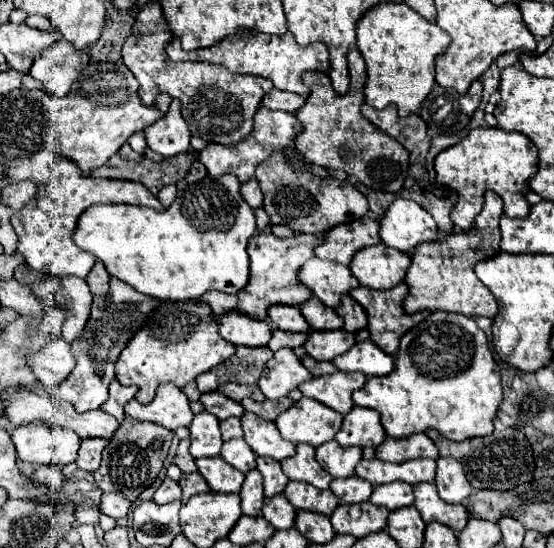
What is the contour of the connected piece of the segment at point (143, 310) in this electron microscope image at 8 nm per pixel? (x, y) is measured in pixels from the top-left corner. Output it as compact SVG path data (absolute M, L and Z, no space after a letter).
M111 276L109 294L93 296L87 328L71 344L77 366L73 368L71 376L67 376L67 380L57 388L59 398L69 400L77 412L97 410L107 400L107 388L109 382L115 378L115 362L119 354L131 342L131 338L141 330L141 326L147 322L151 312L159 308L159 304L163 302L153 300L151 296L145 296L135 288L127 286L125 282Z

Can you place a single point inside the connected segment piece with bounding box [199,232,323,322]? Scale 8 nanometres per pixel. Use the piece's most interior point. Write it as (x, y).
(274, 262)

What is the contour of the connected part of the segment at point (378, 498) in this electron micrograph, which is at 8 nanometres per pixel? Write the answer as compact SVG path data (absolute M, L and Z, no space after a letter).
M403 482L395 484L379 484L379 488L373 488L373 494L369 498L373 504L385 506L389 510L405 508L413 504L413 486L407 486Z

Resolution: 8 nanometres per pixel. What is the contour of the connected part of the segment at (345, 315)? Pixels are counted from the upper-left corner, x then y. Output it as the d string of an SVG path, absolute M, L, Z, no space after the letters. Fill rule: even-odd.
M345 294L341 298L341 304L339 304L339 308L335 308L335 312L343 318L343 322L345 322L343 328L347 332L357 332L357 330L361 330L361 328L367 326L367 314L365 314L365 310L349 294Z

